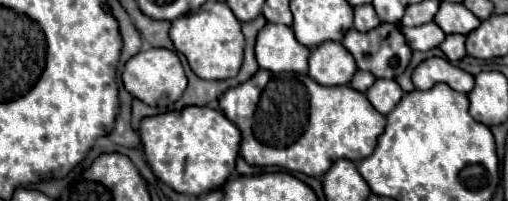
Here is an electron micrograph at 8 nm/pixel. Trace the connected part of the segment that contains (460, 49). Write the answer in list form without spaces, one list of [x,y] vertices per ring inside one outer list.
[[[447,35],[439,47],[449,61],[459,61],[465,57],[465,35]]]

